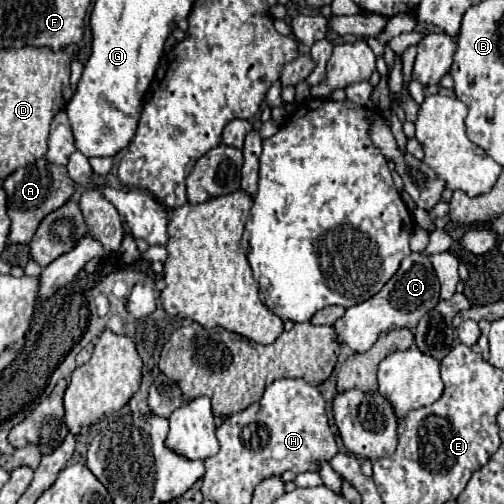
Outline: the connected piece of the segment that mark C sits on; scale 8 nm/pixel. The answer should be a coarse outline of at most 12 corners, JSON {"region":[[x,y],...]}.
{"region":[[411,253],[385,287],[333,329],[365,353],[391,329],[415,329],[439,303],[431,261]]}

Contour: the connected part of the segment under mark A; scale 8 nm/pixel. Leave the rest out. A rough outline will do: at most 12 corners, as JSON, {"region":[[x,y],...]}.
{"region":[[47,159],[3,181],[9,241],[27,245],[75,183]]}

